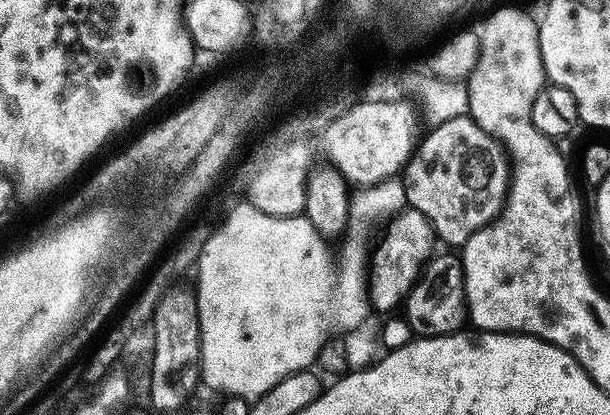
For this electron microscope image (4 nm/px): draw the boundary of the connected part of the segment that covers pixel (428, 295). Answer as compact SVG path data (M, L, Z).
M436 253L423 268L415 285L407 291L405 319L411 326L412 335L421 338L436 338L442 334L458 334L468 321L467 289L463 279L463 259L458 253Z

